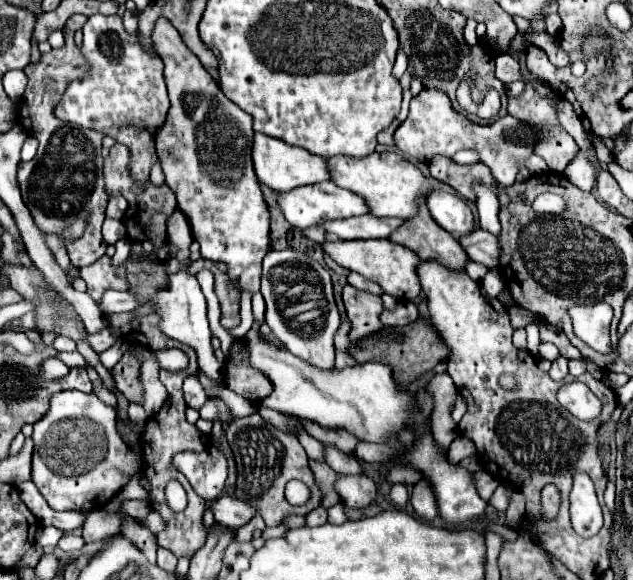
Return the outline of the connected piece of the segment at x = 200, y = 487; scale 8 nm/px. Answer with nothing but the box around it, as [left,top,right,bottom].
[172,447,228,501]

